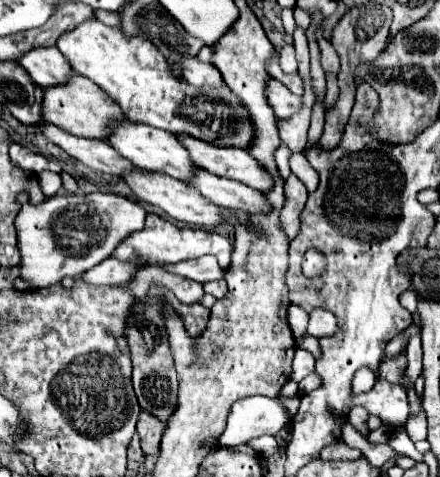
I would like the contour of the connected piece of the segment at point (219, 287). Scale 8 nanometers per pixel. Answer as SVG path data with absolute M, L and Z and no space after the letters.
M220 279L220 281L210 281L210 283L204 283L204 291L210 293L210 295L214 295L216 299L222 299L222 297L226 297L226 293L228 293L228 285L226 285L224 279Z

